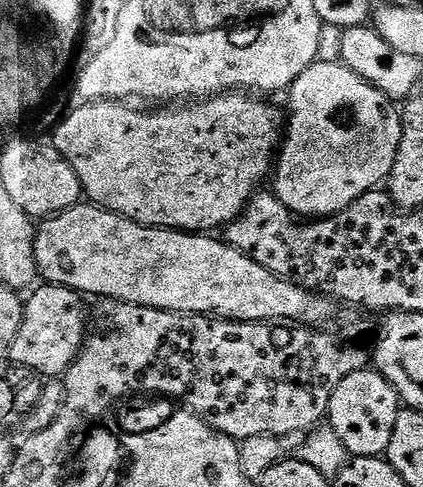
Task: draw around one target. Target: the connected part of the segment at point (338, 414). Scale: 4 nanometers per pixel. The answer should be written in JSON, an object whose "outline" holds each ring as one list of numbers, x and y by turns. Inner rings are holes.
{"outline":[[363,367,345,377,332,391,328,425,336,431,351,458,380,457,385,454,388,443,392,443,392,431,396,427,399,408,398,392,392,383,388,383,388,379,384,379,377,369]]}

